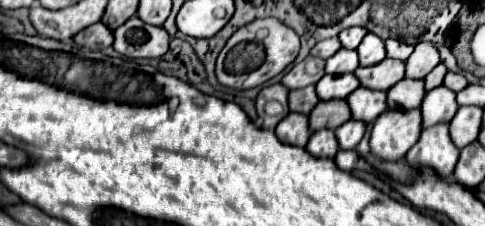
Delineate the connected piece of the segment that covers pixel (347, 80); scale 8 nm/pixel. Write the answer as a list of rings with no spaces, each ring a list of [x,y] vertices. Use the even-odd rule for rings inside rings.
[[[325,74],[319,84],[315,84],[315,92],[319,94],[319,100],[339,100],[347,98],[355,88],[359,86],[359,80],[353,74],[341,74],[341,76],[331,76]]]

